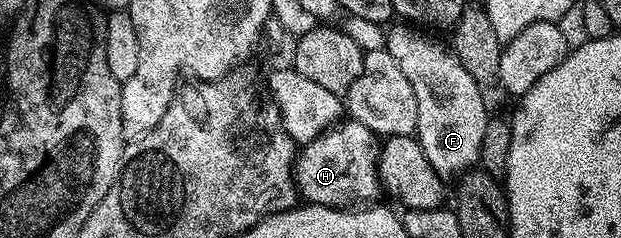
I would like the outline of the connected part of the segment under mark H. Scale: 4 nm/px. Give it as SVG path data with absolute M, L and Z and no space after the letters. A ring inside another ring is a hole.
M344 120L329 126L317 138L299 147L294 163L294 177L299 197L317 206L352 208L357 204L372 204L381 197L380 173L376 162L381 143L366 125Z

